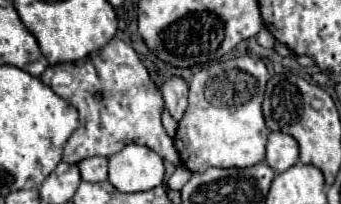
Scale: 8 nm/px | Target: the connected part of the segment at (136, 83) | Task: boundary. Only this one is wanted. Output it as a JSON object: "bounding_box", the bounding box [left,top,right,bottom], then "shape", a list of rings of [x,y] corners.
{"bounding_box":[40,38,180,166],"shape":[[[112,38],[106,46],[108,48],[102,48],[102,54],[98,52],[98,60],[86,58],[74,64],[48,66],[40,76],[40,80],[48,86],[52,84],[52,76],[60,70],[72,76],[70,84],[54,86],[54,92],[68,100],[80,114],[80,128],[66,142],[62,160],[68,164],[78,164],[92,156],[112,156],[126,144],[136,142],[152,148],[172,166],[180,166],[180,156],[174,148],[174,142],[166,134],[160,120],[164,100],[160,96],[160,90],[150,80],[146,66],[142,64],[134,48],[120,38]]]}

